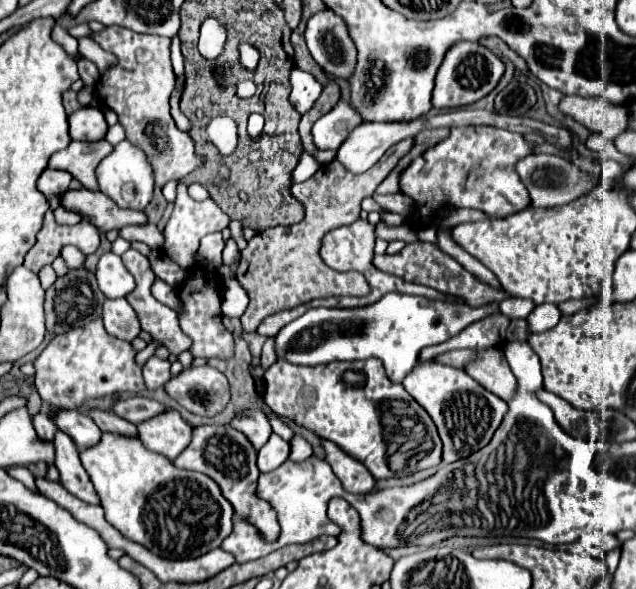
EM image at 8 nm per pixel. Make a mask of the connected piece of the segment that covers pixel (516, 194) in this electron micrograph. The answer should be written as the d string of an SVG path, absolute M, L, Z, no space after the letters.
M464 126L464 128L452 128L450 138L446 138L442 144L430 148L426 154L416 158L400 178L402 192L412 196L416 200L416 212L410 216L414 220L414 228L424 228L430 216L438 212L442 206L458 206L458 208L480 208L494 218L506 218L514 212L520 212L528 206L526 202L526 186L518 180L516 172L512 170L514 162L522 156L532 153L532 146L526 142L526 138L518 132L508 132L496 126Z

